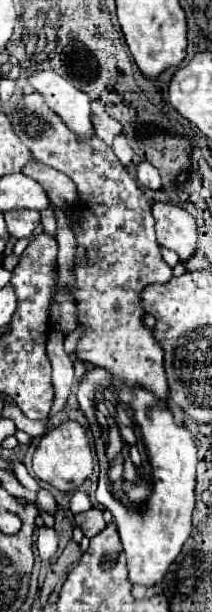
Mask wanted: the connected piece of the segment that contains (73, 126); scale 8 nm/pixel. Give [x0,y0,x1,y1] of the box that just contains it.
[29,72,95,144]

